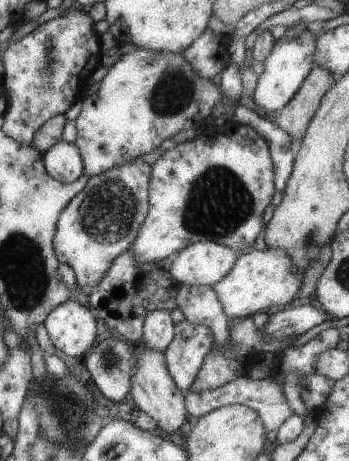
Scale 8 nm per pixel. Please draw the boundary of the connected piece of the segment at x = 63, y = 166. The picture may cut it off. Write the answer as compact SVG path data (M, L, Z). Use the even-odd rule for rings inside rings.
M60 141L44 155L44 163L51 178L69 184L84 173L81 153L74 143Z

